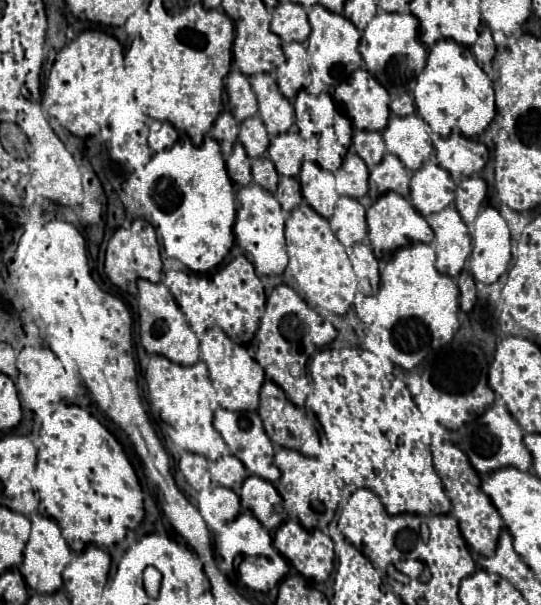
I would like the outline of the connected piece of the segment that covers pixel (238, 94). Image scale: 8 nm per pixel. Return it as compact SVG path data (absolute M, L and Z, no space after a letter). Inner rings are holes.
M239 69L229 71L225 77L225 91L229 97L229 111L237 121L243 121L259 111L259 107L255 107L255 93L251 91L249 77Z

